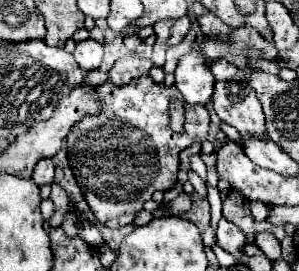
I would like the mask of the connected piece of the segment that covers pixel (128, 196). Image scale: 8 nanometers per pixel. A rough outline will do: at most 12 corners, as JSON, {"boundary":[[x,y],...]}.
{"boundary":[[98,86],[102,114],[70,130],[84,200],[108,228],[176,186],[178,154],[208,138],[174,86]]}

